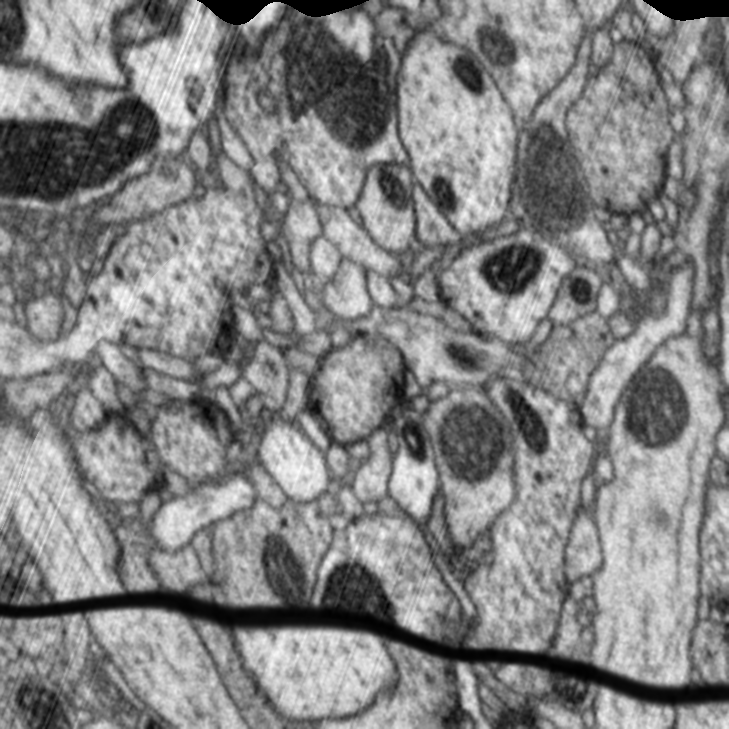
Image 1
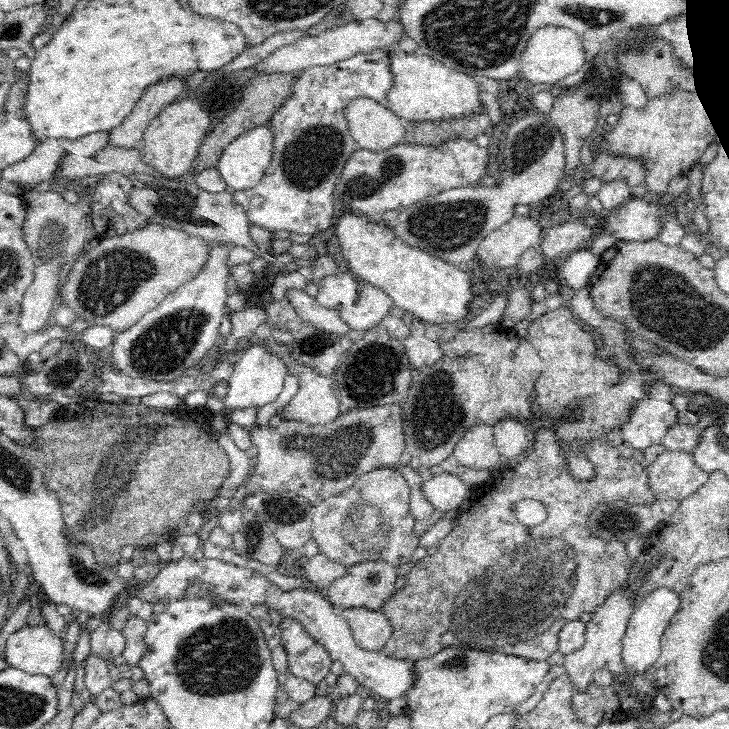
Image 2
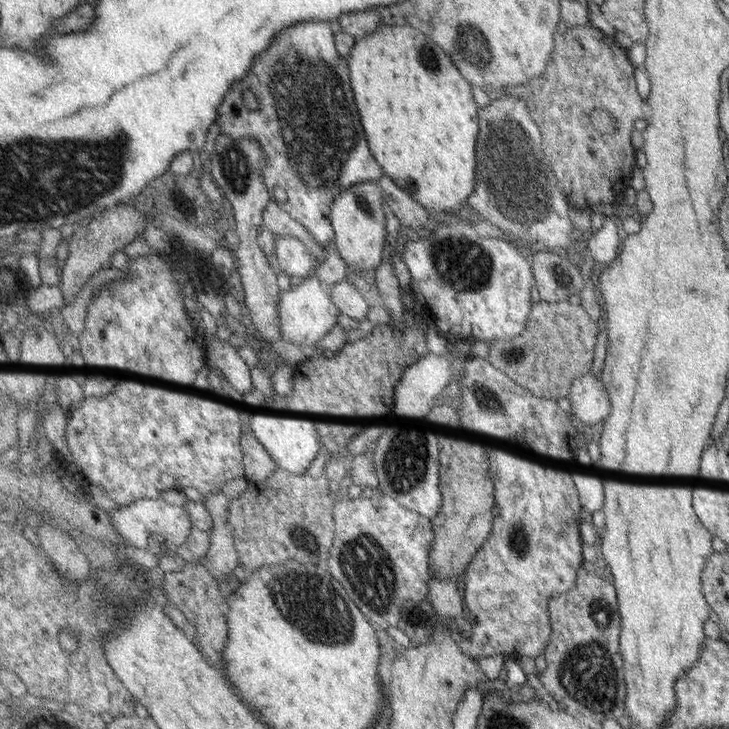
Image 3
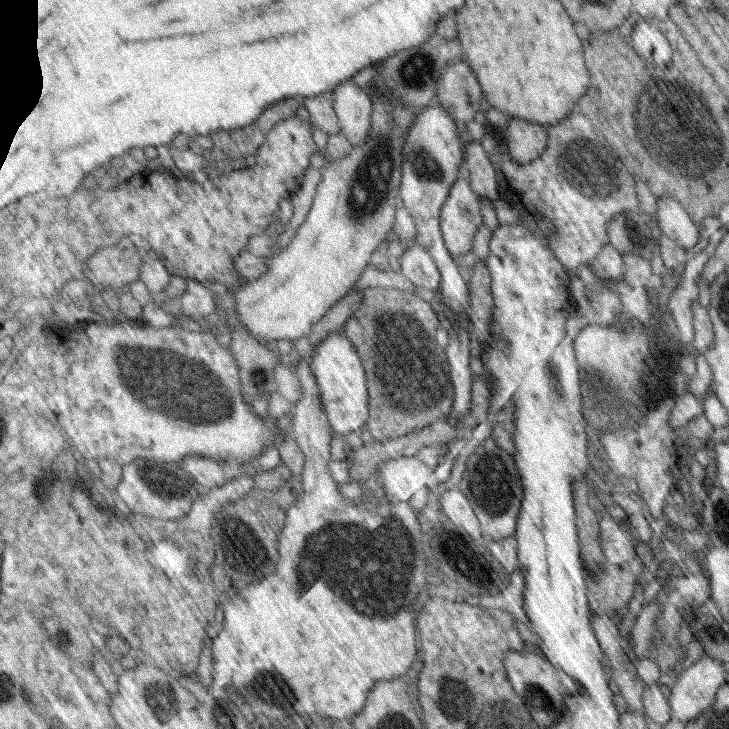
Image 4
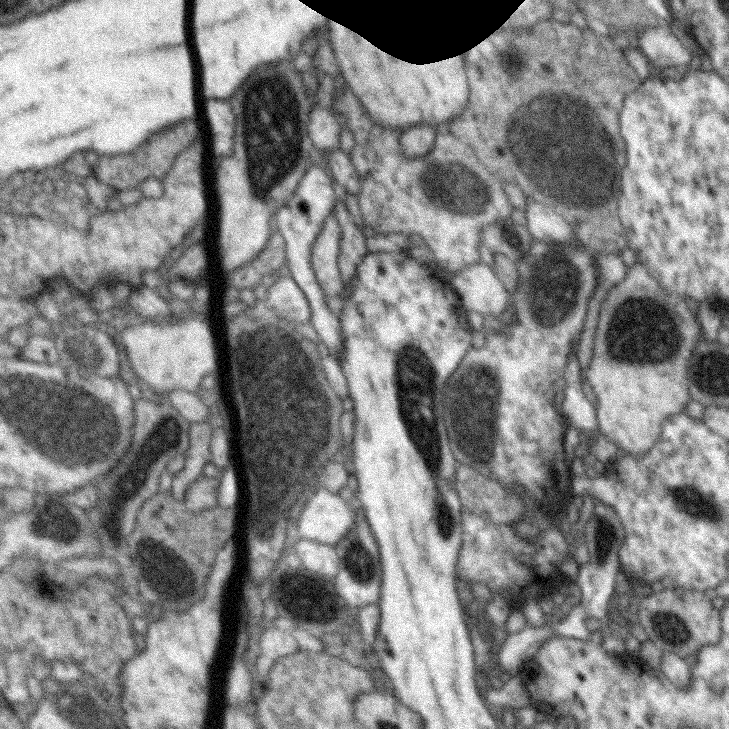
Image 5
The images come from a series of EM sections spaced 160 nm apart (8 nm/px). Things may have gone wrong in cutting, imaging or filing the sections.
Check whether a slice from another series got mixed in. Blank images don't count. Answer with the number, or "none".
2

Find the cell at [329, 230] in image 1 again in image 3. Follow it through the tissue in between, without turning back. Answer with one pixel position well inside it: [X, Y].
[281, 224]

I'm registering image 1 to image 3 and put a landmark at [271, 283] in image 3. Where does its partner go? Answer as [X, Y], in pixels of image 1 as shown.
[294, 266]

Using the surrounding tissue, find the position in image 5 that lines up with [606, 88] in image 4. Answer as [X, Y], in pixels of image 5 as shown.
[487, 110]

